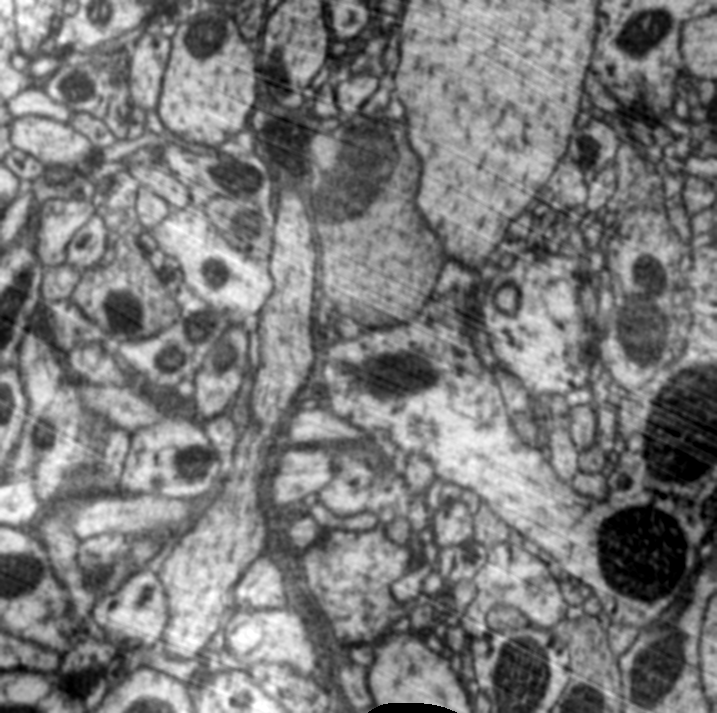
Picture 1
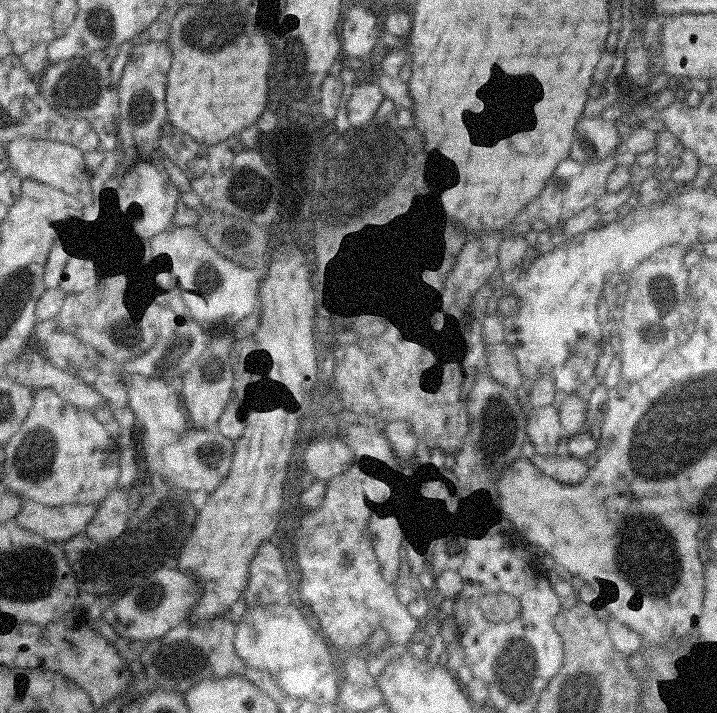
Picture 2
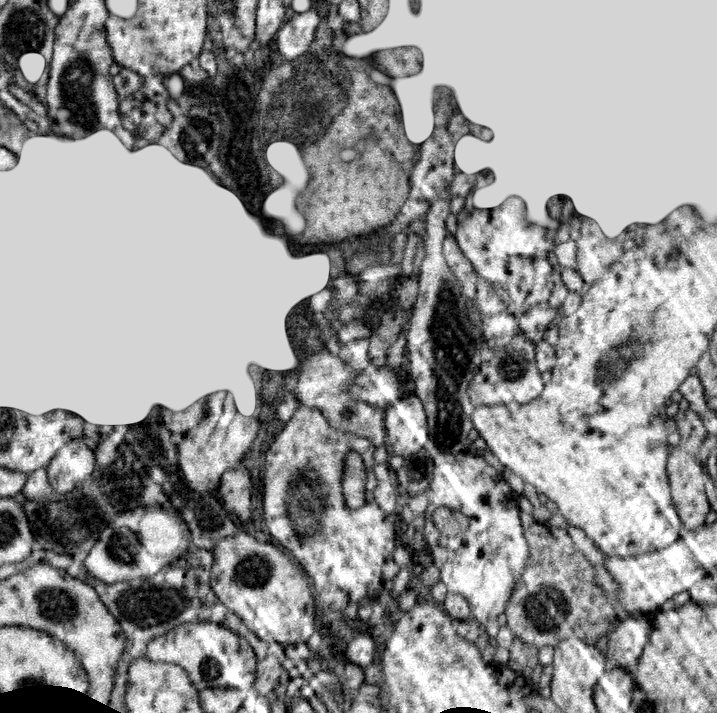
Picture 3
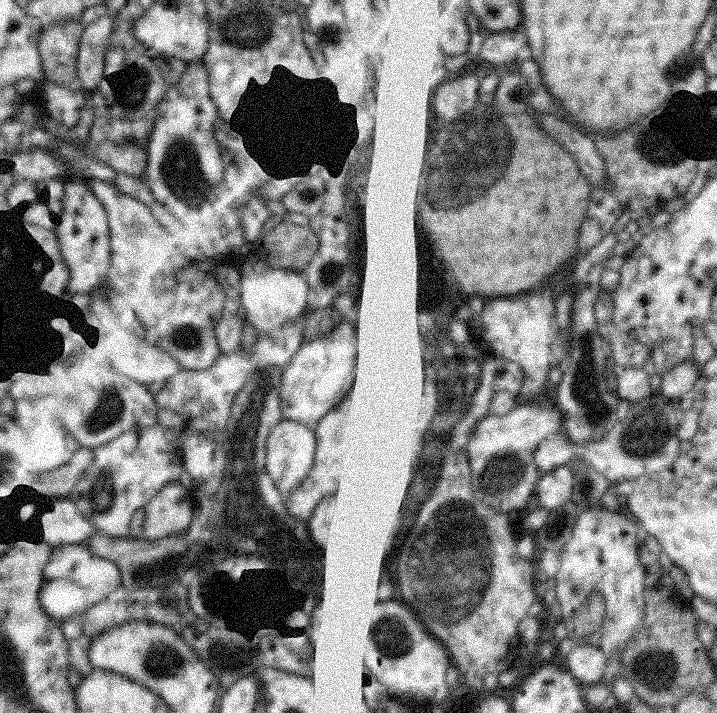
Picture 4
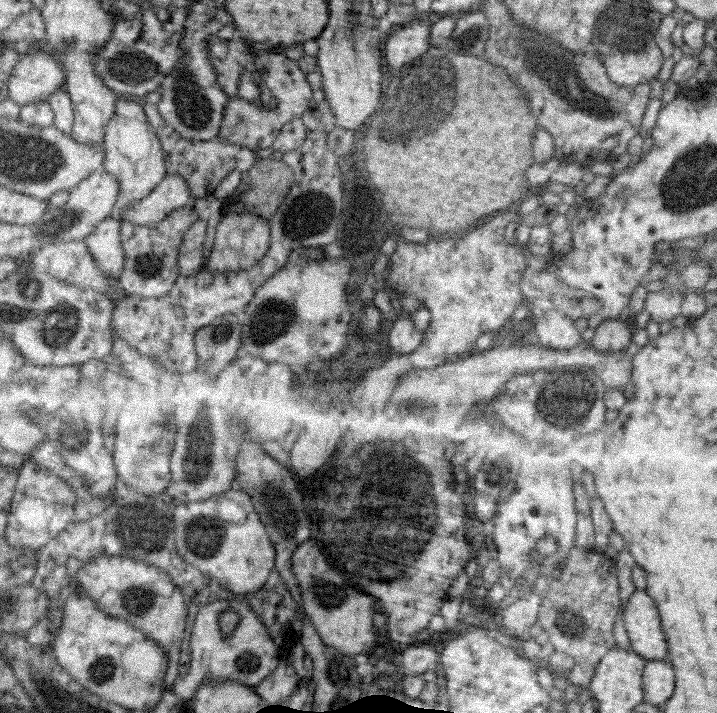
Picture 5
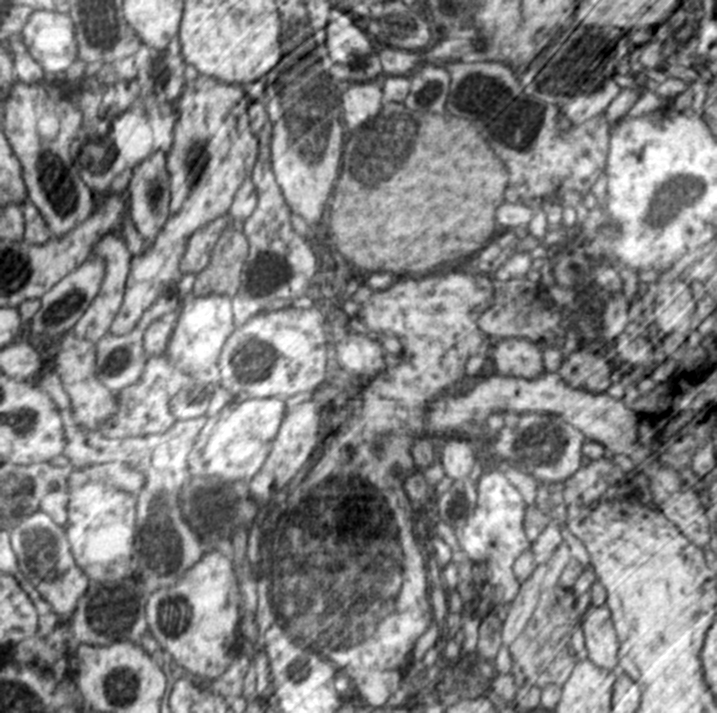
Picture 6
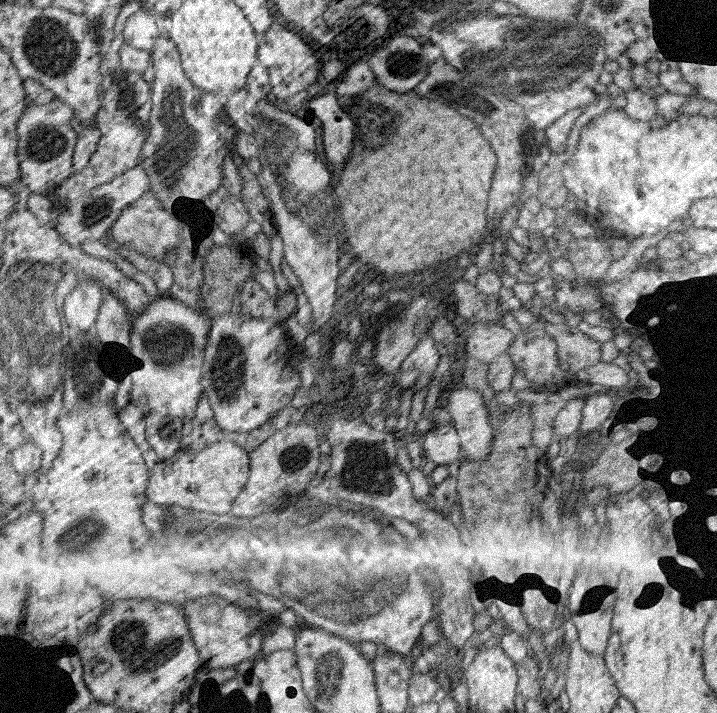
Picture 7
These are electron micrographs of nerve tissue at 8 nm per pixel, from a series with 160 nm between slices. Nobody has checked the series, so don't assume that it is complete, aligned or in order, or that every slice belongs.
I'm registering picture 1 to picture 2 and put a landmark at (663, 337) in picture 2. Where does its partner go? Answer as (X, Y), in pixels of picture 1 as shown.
(654, 332)

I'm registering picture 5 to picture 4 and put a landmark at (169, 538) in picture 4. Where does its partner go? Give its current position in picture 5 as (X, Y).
(146, 464)

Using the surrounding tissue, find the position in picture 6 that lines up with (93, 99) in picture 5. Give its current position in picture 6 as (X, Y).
(57, 198)

